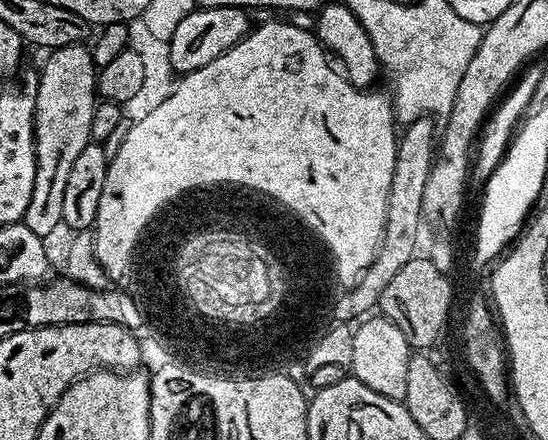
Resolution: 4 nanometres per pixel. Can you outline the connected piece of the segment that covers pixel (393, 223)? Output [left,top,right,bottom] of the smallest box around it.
[333,116,435,323]

